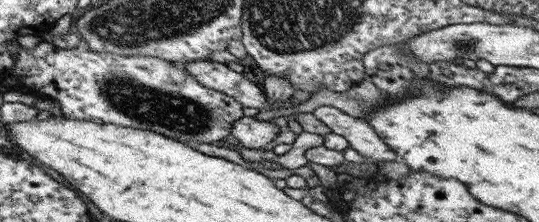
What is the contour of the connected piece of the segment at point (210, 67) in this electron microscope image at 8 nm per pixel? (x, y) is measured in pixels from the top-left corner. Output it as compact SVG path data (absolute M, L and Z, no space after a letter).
M193 61L184 64L185 70L204 87L221 91L241 102L243 107L266 109L269 107L266 94L246 76L235 72L229 66L213 61Z

